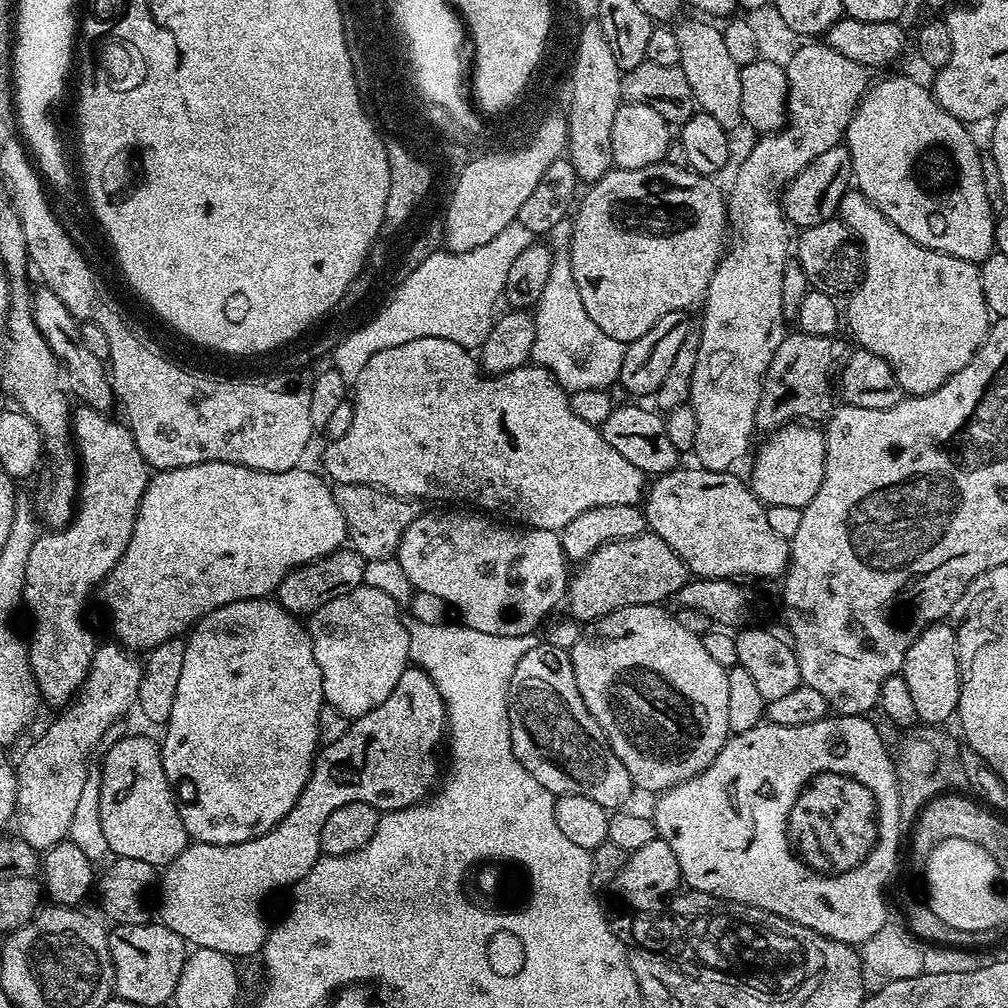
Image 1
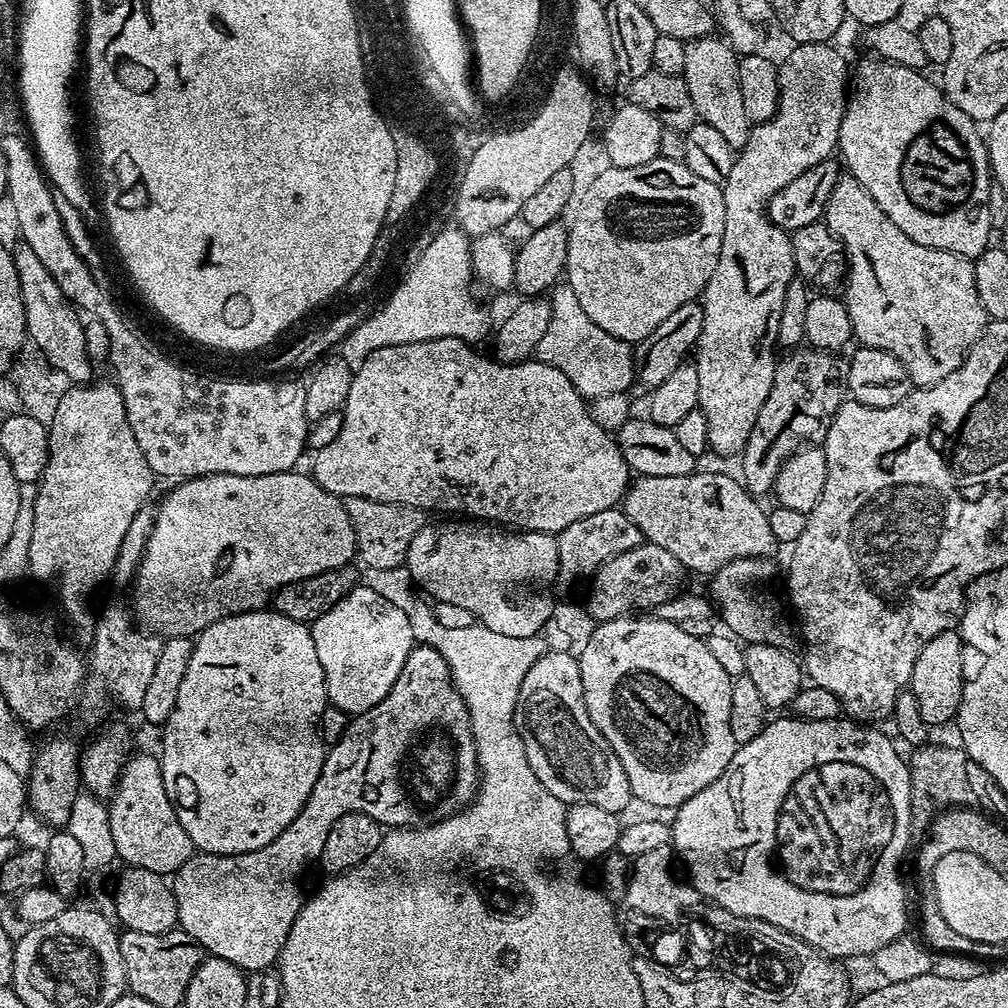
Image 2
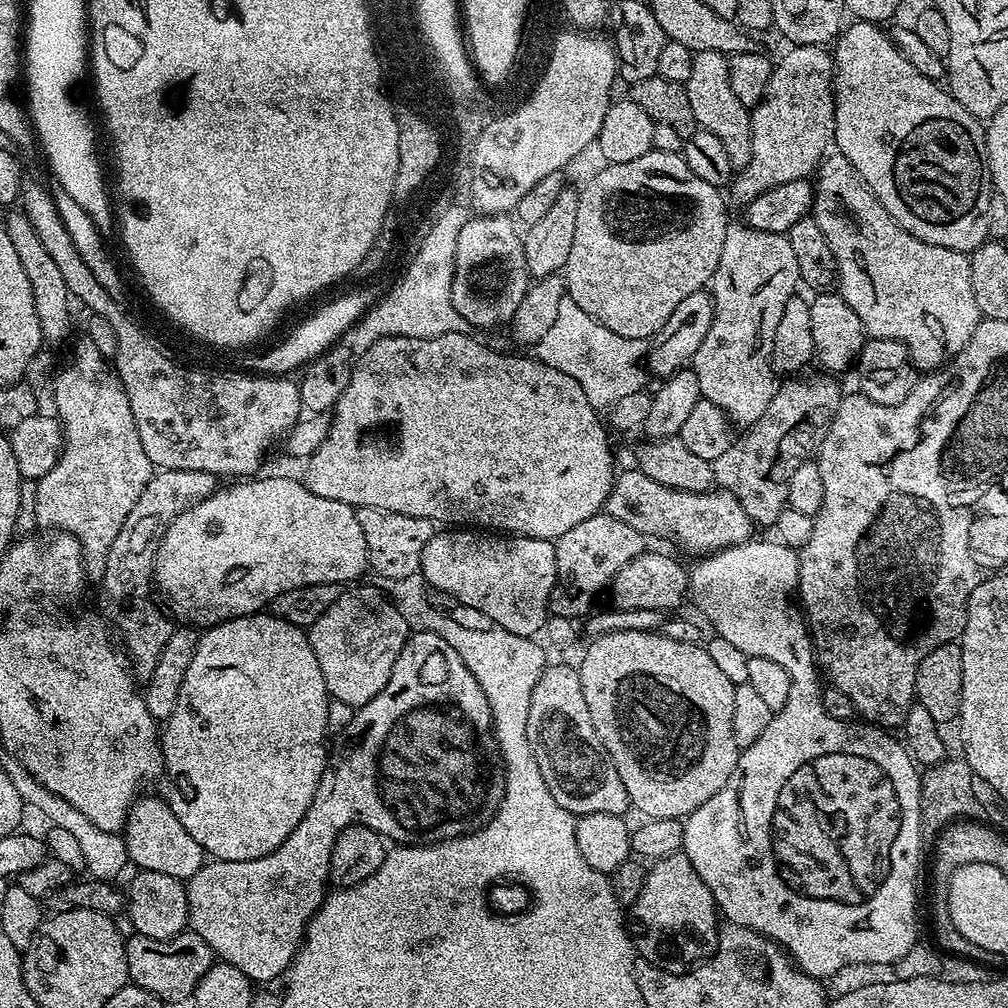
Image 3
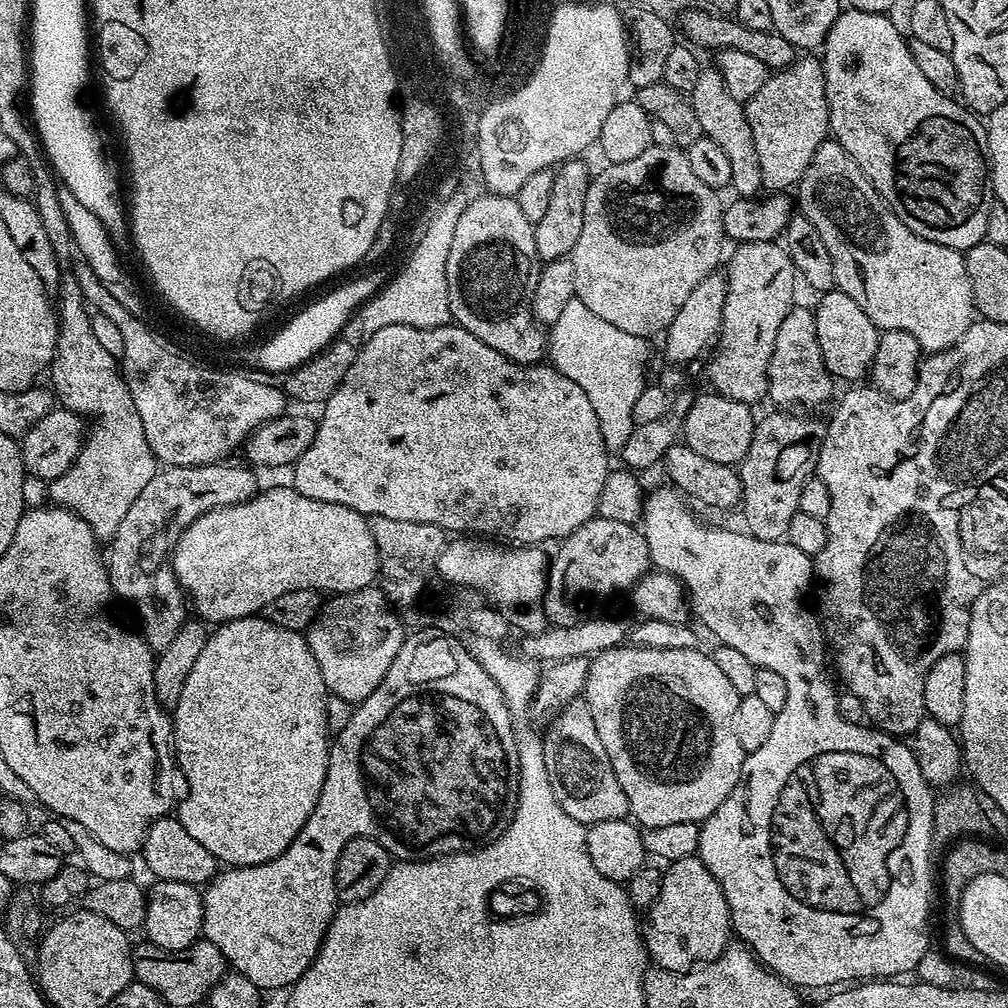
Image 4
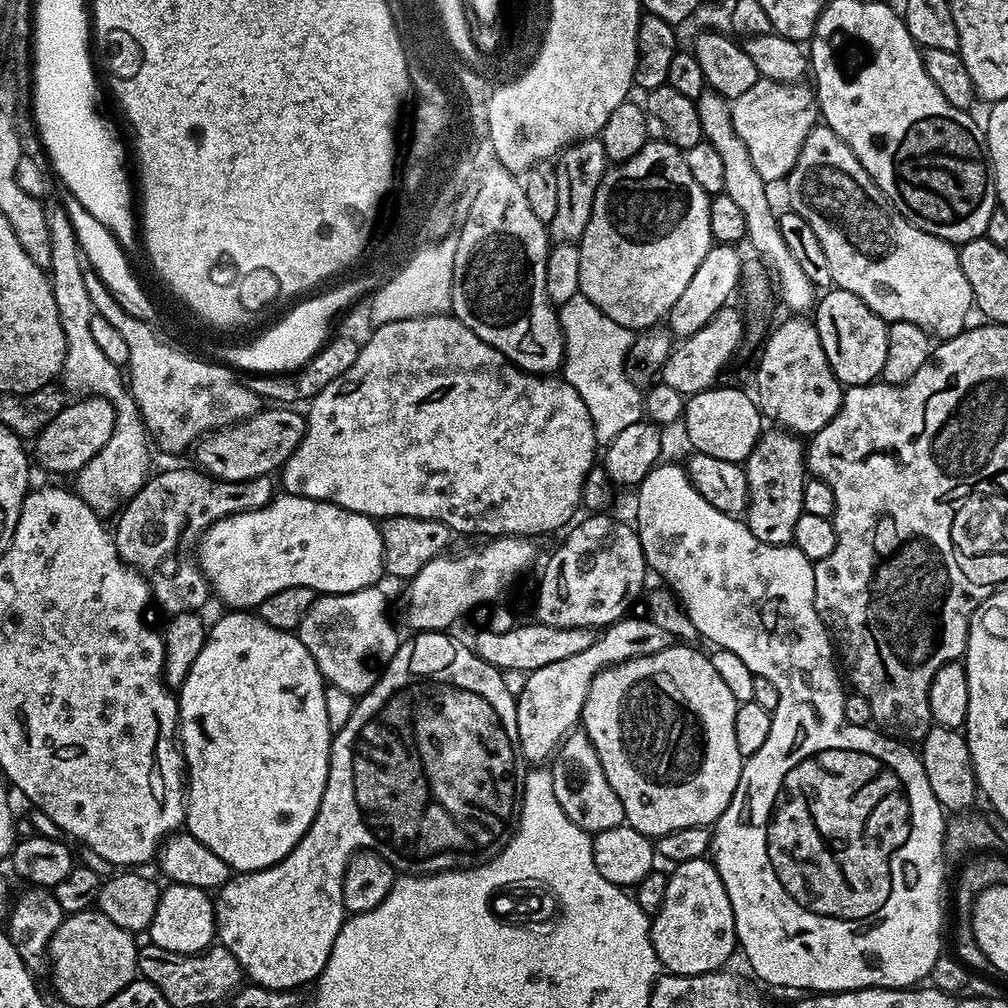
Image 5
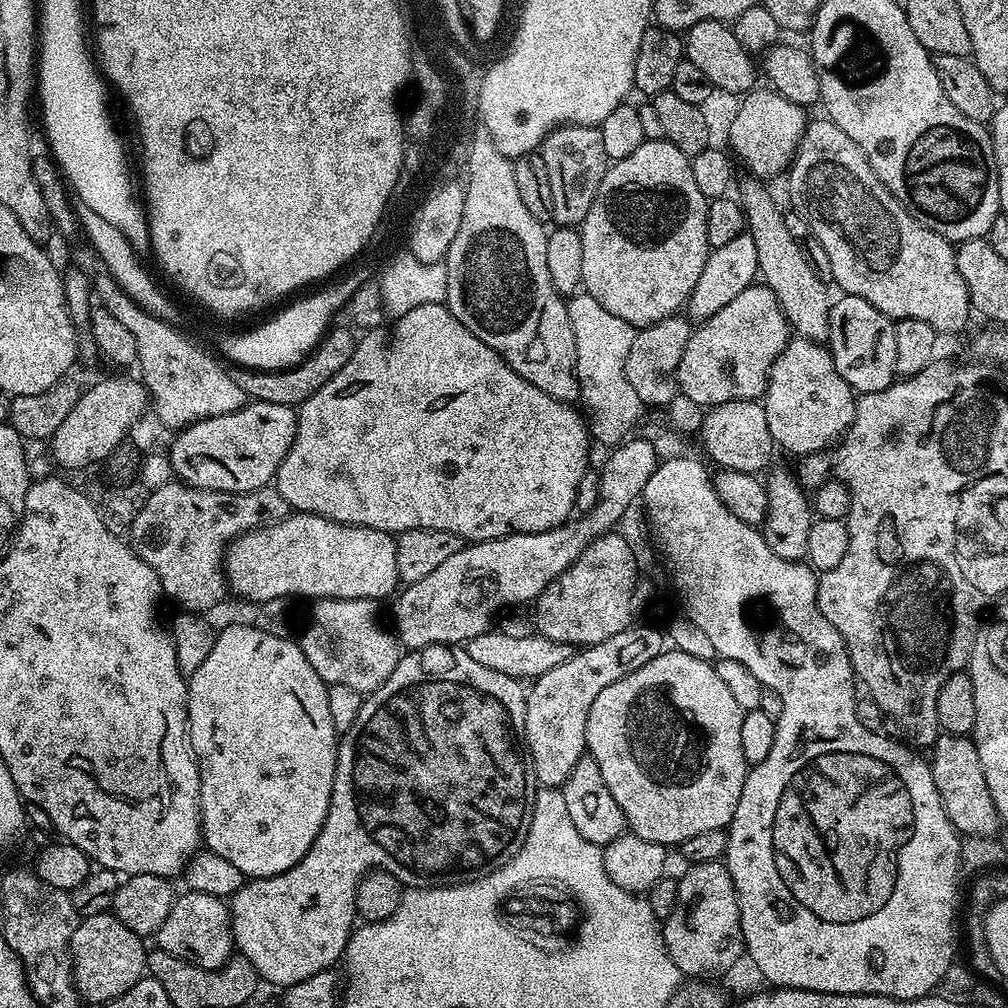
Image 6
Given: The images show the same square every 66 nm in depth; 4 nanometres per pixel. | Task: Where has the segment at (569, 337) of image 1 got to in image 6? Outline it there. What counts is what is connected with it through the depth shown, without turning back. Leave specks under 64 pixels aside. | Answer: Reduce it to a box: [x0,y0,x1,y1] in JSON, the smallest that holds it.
[567,290,645,446]

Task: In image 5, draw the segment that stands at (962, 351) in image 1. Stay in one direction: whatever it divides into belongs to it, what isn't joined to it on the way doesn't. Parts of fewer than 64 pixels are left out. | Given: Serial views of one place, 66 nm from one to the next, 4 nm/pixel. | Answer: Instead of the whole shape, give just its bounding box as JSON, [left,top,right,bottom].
[786,126,974,341]

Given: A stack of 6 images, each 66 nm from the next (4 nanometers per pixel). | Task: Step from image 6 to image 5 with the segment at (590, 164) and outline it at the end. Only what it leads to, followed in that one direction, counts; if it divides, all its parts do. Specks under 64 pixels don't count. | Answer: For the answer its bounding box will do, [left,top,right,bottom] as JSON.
[546,138,606,244]

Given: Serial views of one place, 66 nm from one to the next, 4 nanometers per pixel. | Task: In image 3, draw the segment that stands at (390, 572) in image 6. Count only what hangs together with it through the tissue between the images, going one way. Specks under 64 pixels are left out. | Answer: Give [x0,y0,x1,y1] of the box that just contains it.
[154,476,369,626]

